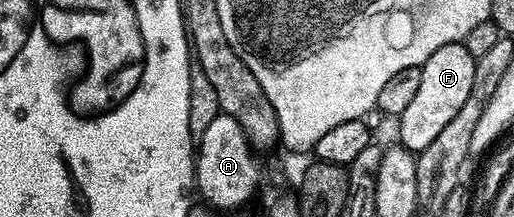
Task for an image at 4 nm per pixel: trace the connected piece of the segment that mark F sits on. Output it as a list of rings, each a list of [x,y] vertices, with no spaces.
[[[465,42],[440,45],[432,57],[422,64],[420,86],[416,98],[408,104],[408,109],[397,116],[398,135],[401,146],[407,151],[419,152],[428,149],[436,136],[443,131],[444,125],[456,117],[456,113],[468,101],[468,93],[472,93],[472,73],[476,73],[475,57],[469,52]]]

